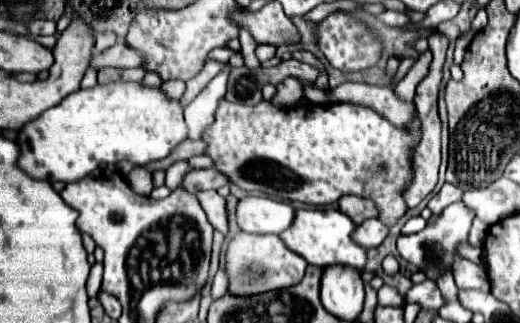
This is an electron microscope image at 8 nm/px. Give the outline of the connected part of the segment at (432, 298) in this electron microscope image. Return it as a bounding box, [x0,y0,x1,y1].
[405,280,445,304]

